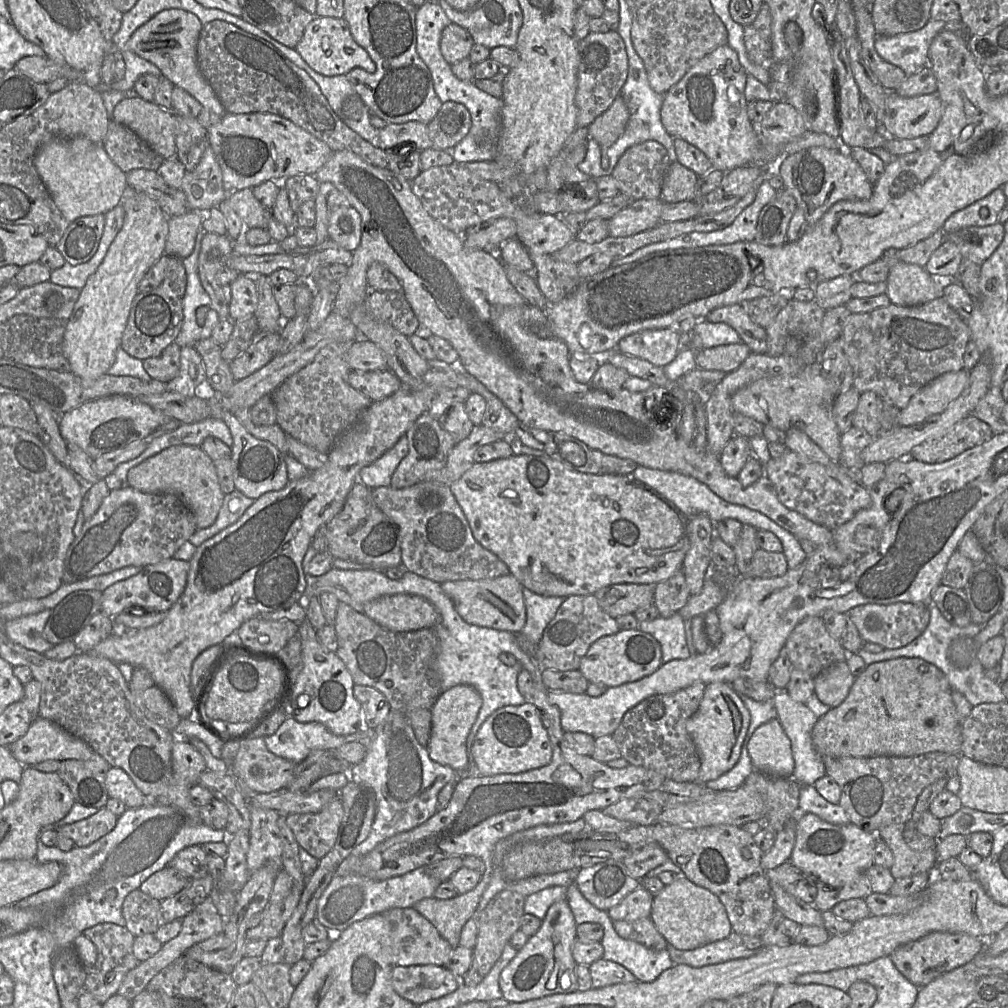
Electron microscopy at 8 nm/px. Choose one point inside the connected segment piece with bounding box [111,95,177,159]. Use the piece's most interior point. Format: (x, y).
(156, 126)

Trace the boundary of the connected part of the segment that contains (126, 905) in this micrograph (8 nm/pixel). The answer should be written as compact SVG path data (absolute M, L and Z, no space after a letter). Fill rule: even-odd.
M139 889L130 892L122 905L128 931L135 937L154 934L162 926L160 903Z

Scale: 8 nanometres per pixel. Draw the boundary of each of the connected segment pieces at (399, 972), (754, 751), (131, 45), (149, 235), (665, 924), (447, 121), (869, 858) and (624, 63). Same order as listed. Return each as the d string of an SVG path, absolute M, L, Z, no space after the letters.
M394 966L391 984L402 998L420 1006L441 998L459 988L461 981L447 966Z
M777 717L755 730L747 748L756 770L773 777L793 778L791 741Z
M181 9L162 10L136 29L124 48L157 66L161 76L191 94L203 108L222 117L226 114L225 109L197 63L197 43L202 26L198 17L191 12Z
M128 185L120 205L125 211L123 226L102 263L81 289L63 337L62 350L69 361L71 373L83 379L97 379L114 364L133 300L139 292L139 283L164 254L168 217L159 204Z
M678 878L653 896L649 916L666 941L680 950L692 950L727 939L731 924L720 899L706 888L687 878Z
M447 101L427 127L433 147L451 151L469 132L471 115L463 104Z
M815 814L796 816L796 840L790 862L810 878L817 889L813 905L821 912L844 900L866 898L870 893L868 871L874 863L874 849L880 840L876 833L867 832L849 823L835 825Z
M614 30L590 32L578 43L578 87L575 97L576 125L577 127L588 127L619 96L628 75L628 58L624 41Z

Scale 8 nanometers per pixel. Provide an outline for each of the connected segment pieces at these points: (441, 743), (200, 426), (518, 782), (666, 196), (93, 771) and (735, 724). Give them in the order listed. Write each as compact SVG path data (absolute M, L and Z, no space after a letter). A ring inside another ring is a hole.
M460 684L442 691L431 709L431 730L427 743L430 758L454 771L465 771L470 767L467 737L482 705L478 691L472 686Z
M208 418L191 424L184 424L176 419L170 419L159 429L165 429L167 433L152 440L139 457L119 464L112 472L122 481L123 486L129 486L127 474L131 468L169 447L178 445L201 447L204 440L208 437L218 438L230 448L233 445L229 427L219 419Z
M542 682L537 683L537 684L534 684L534 686L533 686L533 695L530 698L530 703L534 704L540 712L540 718L541 718L542 724L548 733L548 737L549 737L550 743L551 743L552 758L551 758L551 761L548 765L546 765L542 768L533 769L533 770L529 770L529 771L517 773L517 774L498 774L498 775L494 775L494 776L469 775L468 777L459 778L459 780L455 784L452 797L451 797L451 799L450 799L450 801L445 809L436 812L426 822L422 823L421 825L417 826L416 828L409 830L409 831L406 831L406 832L396 834L396 835L386 839L382 843L378 844L373 850L371 850L365 856L363 856L359 862L359 874L360 875L367 877L367 878L370 878L370 879L375 880L375 881L382 881L382 880L386 880L386 879L389 879L389 878L392 878L395 876L404 875L404 874L406 874L410 871L413 871L417 868L426 867L427 865L429 865L433 862L436 862L436 861L439 861L442 859L446 859L446 858L458 857L458 856L465 857L465 856L469 856L469 855L477 856L477 857L481 858L481 860L484 862L484 870L482 872L482 877L481 877L479 883L477 884L477 886L474 889L472 889L471 891L464 893L464 894L457 894L455 897L450 898L450 899L436 899L435 897L426 898L426 899L423 899L423 900L417 902L413 906L413 908L415 908L422 916L424 916L429 922L432 923L432 925L438 930L439 934L443 938L445 938L452 947L456 947L456 946L460 945L460 942L459 942L460 935L461 935L461 931L462 931L462 928L465 925L465 923L472 918L476 918L476 911L477 911L477 907L479 905L480 899L484 893L484 891L486 890L486 888L491 880L491 877L492 877L493 850L494 850L496 843L499 840L501 840L507 836L510 836L516 832L527 830L529 828L533 828L533 827L539 826L539 825L574 822L574 821L582 818L583 815L587 811L603 810L607 806L612 805L612 804L614 804L622 799L645 798L645 795L648 792L659 789L660 786L666 780L668 780L663 774L661 774L653 769L648 769L648 768L645 768L642 766L634 766L634 765L630 765L630 764L627 765L625 768L615 769L615 768L609 767L605 763L601 763L599 761L594 760L591 756L580 755L577 752L575 752L573 749L571 749L568 746L568 744L564 740L564 737L563 737L564 730L562 729L562 726L561 726L561 714L560 714L559 709L555 705L553 705L549 702L548 692L549 692L549 690L543 685Z
M672 162L663 179L661 200L664 203L698 200L699 179L699 176L682 164Z
M94 753L88 760L59 761L56 773L68 786L76 803L101 809L110 798L105 784L110 768L106 759Z
M707 684L697 711L686 722L686 729L695 743L701 761L696 781L705 784L719 778L738 762L750 724L750 713L731 684Z

